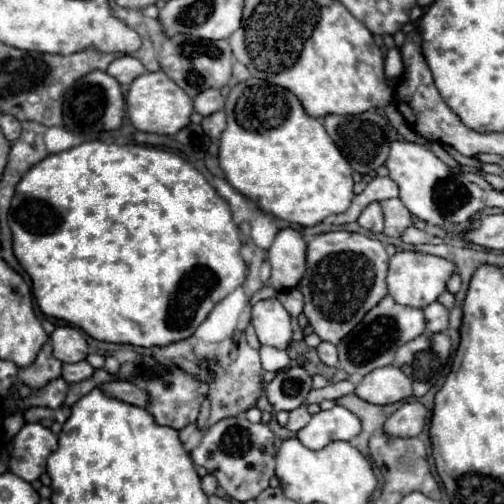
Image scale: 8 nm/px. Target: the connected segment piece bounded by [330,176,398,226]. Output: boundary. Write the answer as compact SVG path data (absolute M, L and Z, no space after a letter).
M374 176L372 182L364 188L362 194L354 196L350 208L338 216L332 216L332 224L340 226L340 224L350 224L350 222L356 222L358 216L362 214L362 210L372 204L372 202L380 202L380 200L386 200L386 198L394 198L398 196L398 186L396 182L392 182L390 178L382 178L382 176Z

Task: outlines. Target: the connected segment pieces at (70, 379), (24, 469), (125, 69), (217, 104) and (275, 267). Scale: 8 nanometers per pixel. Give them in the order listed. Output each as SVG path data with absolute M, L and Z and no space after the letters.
M84 360L84 362L76 362L76 364L64 364L62 376L64 376L64 380L70 384L90 378L94 372L96 372L96 370Z
M24 424L12 440L8 472L26 482L34 482L46 470L46 458L56 450L58 438L42 424Z
M120 56L120 58L116 58L116 60L108 66L106 72L108 72L110 76L114 76L120 84L128 86L128 84L134 82L134 78L138 78L140 74L144 74L146 68L144 68L144 64L142 64L140 60L136 60L134 56Z
M216 88L204 90L194 98L194 110L202 116L210 116L222 108L224 108L224 96Z
M284 228L278 232L274 244L268 248L268 258L266 258L272 268L268 284L276 292L298 286L304 274L304 250L306 244L296 230Z

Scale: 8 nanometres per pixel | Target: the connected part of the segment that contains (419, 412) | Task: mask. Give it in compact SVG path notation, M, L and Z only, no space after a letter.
M406 402L388 418L388 422L382 426L382 432L398 438L414 438L424 430L426 414L428 410L420 402Z

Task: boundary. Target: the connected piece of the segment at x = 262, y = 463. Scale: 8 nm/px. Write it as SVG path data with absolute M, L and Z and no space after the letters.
M244 416L224 418L204 434L200 446L196 446L190 456L194 464L206 468L234 500L246 502L266 490L274 476L274 434L266 424L252 424Z

